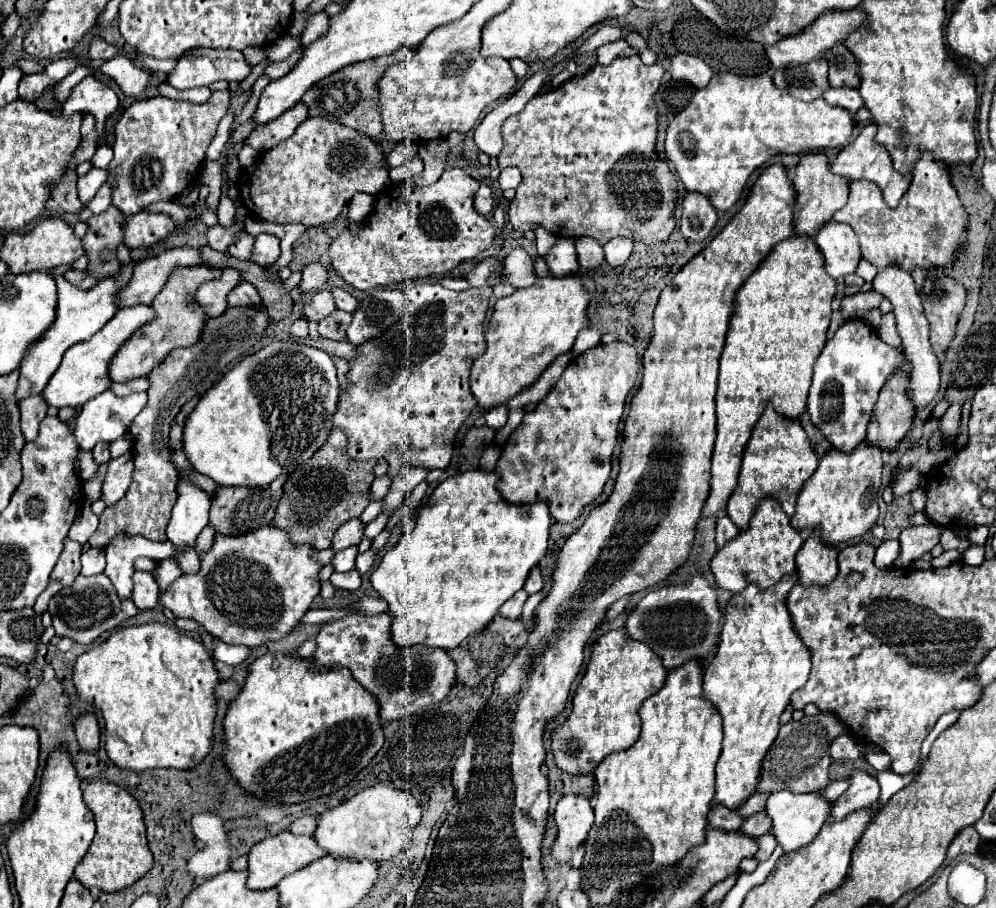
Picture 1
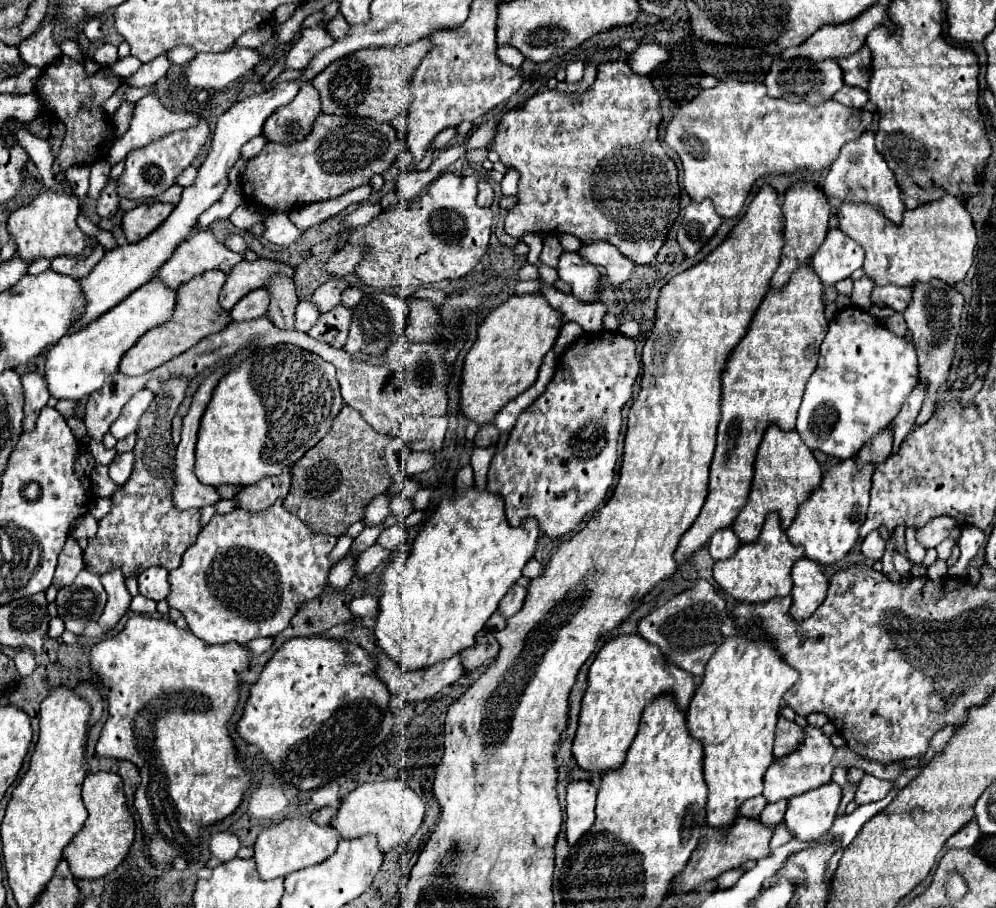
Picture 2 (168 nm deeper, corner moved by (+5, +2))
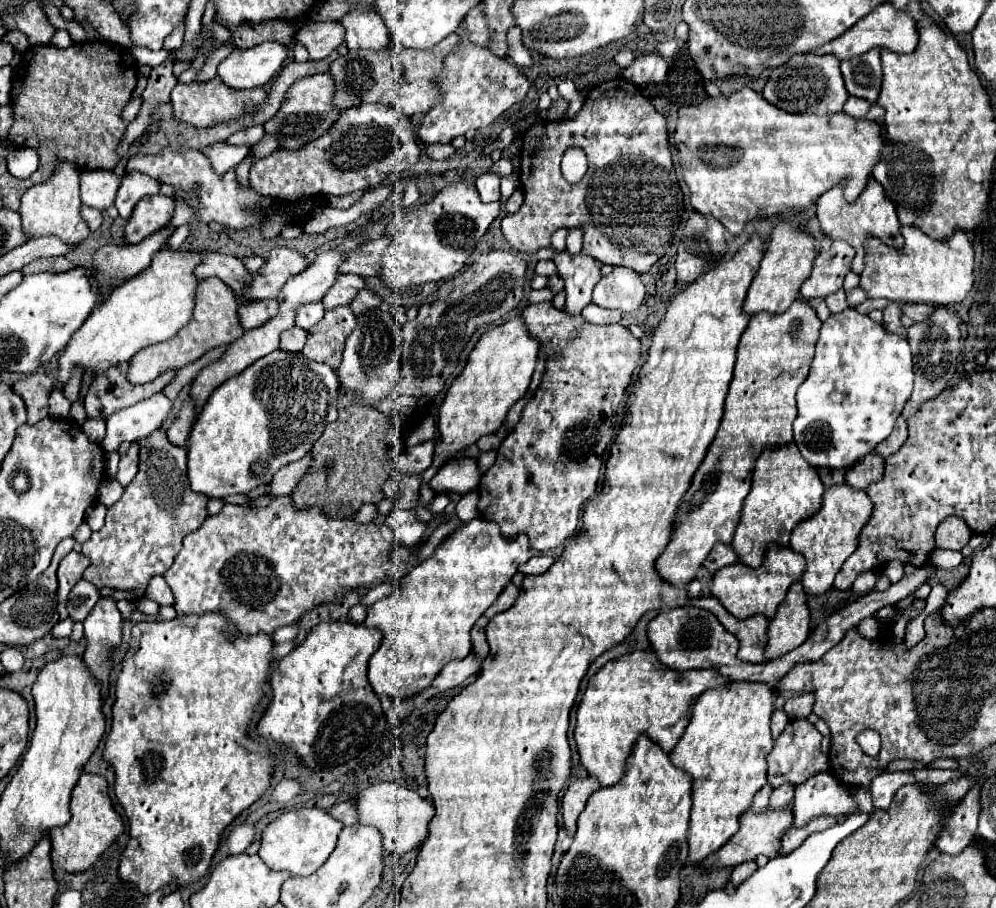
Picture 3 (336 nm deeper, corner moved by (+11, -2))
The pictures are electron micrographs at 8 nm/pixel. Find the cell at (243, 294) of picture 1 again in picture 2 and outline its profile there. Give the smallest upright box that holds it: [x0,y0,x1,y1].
[231,288,267,322]

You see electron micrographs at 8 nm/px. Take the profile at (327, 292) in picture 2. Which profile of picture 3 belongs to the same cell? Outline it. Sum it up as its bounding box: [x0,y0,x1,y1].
[323,274,365,310]

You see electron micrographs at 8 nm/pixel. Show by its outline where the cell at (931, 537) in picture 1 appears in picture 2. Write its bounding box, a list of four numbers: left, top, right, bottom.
[915,516,959,548]

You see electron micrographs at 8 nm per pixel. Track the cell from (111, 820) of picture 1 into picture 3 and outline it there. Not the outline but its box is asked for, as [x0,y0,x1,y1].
[49,774,123,872]

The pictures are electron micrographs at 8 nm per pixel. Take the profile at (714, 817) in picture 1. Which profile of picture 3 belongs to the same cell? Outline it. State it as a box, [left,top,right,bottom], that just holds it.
[751,784,773,812]

